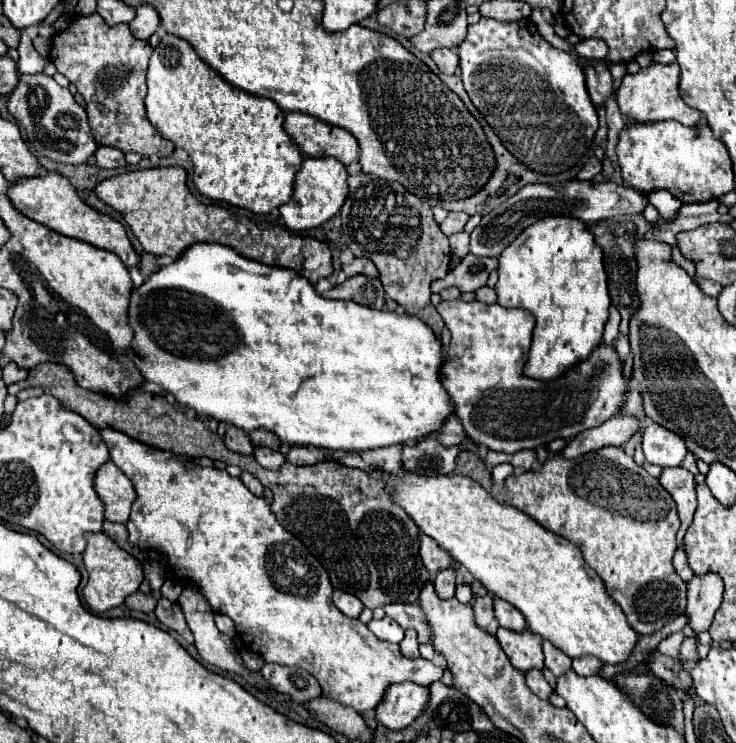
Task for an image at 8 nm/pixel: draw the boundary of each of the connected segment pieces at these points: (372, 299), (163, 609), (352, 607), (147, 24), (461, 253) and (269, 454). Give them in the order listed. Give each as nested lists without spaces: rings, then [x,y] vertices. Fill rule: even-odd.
[[[352,276],[344,284],[334,286],[322,294],[330,300],[352,300],[356,304],[382,310],[384,308],[384,288],[378,278],[370,276]]]
[[[160,598],[158,600],[158,606],[156,606],[156,618],[170,630],[178,632],[184,640],[192,642],[192,634],[190,634],[190,628],[184,620],[184,612],[180,608],[178,602],[170,602],[166,598]]]
[[[334,590],[334,604],[338,606],[338,610],[350,618],[358,618],[364,604],[360,604],[360,600],[356,600],[356,596],[348,594],[348,592],[340,592],[340,590]]]
[[[140,6],[136,10],[136,18],[128,26],[138,40],[148,40],[158,30],[160,18],[152,6]]]
[[[466,232],[450,234],[450,236],[448,236],[448,240],[450,240],[450,246],[452,246],[454,256],[464,258],[464,256],[468,254],[468,234],[466,234]]]
[[[256,448],[254,450],[254,458],[260,466],[268,468],[268,470],[276,470],[284,464],[284,456],[276,450],[270,450],[270,448]]]

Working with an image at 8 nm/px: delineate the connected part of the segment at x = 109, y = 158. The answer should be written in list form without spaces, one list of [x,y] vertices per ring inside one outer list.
[[[98,146],[96,150],[96,164],[100,168],[122,168],[126,166],[126,160],[124,160],[124,154],[116,148],[108,148],[108,146]]]

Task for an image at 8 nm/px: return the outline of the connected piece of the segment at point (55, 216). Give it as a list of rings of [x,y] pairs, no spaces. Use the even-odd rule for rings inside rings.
[[[48,172],[44,176],[32,176],[32,178],[20,178],[16,180],[14,184],[10,184],[8,188],[8,198],[10,202],[14,204],[14,208],[22,214],[26,214],[28,218],[48,226],[50,230],[58,232],[58,234],[64,234],[68,238],[76,238],[76,240],[84,240],[84,242],[90,242],[92,246],[96,248],[102,248],[102,250],[108,250],[108,252],[114,252],[116,256],[122,258],[122,262],[132,268],[138,264],[138,254],[134,252],[128,236],[126,236],[126,230],[120,222],[112,220],[110,216],[106,214],[100,214],[98,210],[90,208],[88,204],[84,204],[74,186],[58,172]]]

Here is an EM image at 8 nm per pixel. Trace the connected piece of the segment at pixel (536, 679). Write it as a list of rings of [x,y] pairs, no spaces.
[[[528,670],[526,672],[526,684],[542,700],[550,700],[550,696],[554,694],[554,688],[544,680],[544,676],[542,676],[540,670]]]

